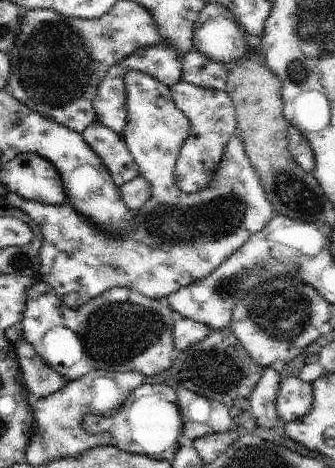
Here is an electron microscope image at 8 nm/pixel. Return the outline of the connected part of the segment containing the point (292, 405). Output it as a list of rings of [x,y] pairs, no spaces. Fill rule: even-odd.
[[[290,376],[281,382],[276,400],[277,419],[282,426],[288,422],[306,417],[312,411],[314,389],[311,383],[302,381],[298,376]]]

